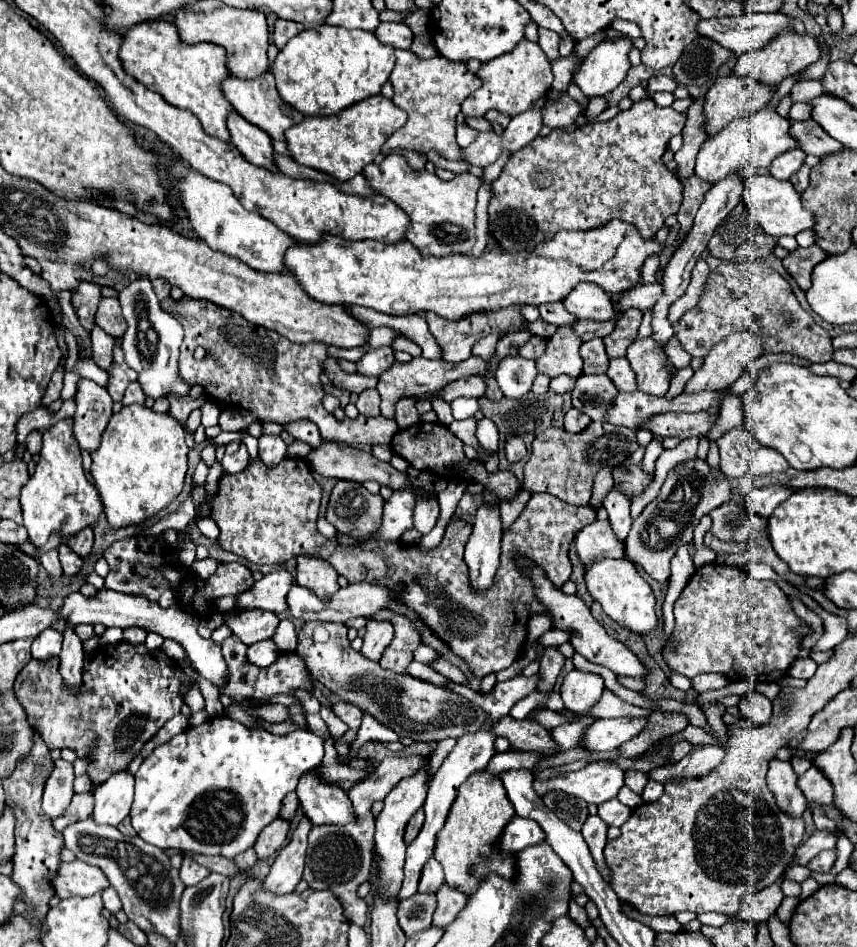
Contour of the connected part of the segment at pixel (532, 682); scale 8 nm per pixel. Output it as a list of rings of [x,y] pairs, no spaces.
[[[539,673],[535,677],[523,677],[523,675],[517,675],[509,681],[503,681],[503,683],[497,683],[495,689],[485,697],[485,695],[479,695],[477,691],[469,689],[469,687],[461,687],[457,683],[449,683],[451,689],[463,697],[467,697],[473,705],[479,705],[483,707],[487,713],[489,713],[489,723],[501,719],[503,715],[507,715],[511,711],[511,707],[521,701],[523,697],[527,697],[529,693],[537,691],[537,685],[539,685],[541,677]]]

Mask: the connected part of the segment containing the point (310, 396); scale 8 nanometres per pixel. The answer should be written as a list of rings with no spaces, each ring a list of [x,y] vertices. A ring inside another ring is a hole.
[[[183,299],[183,301],[171,301],[173,313],[181,319],[181,325],[185,325],[185,341],[181,347],[181,357],[179,357],[179,377],[187,381],[191,387],[199,385],[203,391],[213,399],[219,401],[223,407],[243,407],[259,417],[259,421],[277,421],[277,423],[293,423],[299,419],[309,419],[313,421],[321,437],[327,441],[339,441],[345,445],[389,445],[391,437],[397,433],[395,429],[397,423],[393,419],[385,419],[383,415],[379,417],[365,417],[359,415],[357,419],[347,419],[339,423],[329,411],[323,407],[323,385],[321,385],[321,373],[323,373],[323,361],[329,357],[327,345],[323,343],[293,343],[279,335],[277,331],[251,325],[247,323],[241,315],[235,315],[233,311],[221,309],[213,305],[211,301],[195,301],[195,299]],[[201,345],[205,347],[211,355],[203,361],[195,361],[193,349]]]

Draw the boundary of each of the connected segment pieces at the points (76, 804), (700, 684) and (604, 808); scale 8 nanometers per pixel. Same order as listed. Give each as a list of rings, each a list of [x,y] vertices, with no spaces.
[[[81,793],[81,795],[75,795],[69,809],[57,817],[53,821],[53,827],[57,831],[63,831],[67,825],[71,825],[71,821],[81,821],[83,817],[89,817],[93,813],[93,797],[91,793]]]
[[[703,673],[693,677],[693,689],[697,691],[713,691],[713,689],[723,689],[729,685],[729,679],[721,673]]]
[[[611,799],[611,801],[605,801],[603,805],[599,805],[599,817],[607,823],[607,825],[613,825],[613,827],[621,827],[631,815],[631,809],[623,803],[619,803],[617,799]]]

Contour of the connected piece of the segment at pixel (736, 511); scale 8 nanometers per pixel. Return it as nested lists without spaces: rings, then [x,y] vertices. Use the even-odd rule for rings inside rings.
[[[729,501],[717,509],[713,509],[709,513],[713,525],[711,525],[711,533],[721,539],[721,541],[735,541],[737,539],[737,523],[745,521],[747,525],[747,519],[745,517],[745,509],[743,509],[743,503],[735,503],[735,501]]]

